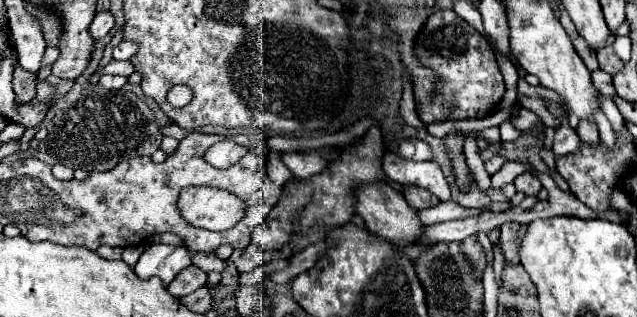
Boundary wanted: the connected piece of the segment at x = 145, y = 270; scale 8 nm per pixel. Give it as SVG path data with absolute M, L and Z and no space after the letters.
M150 245L140 255L134 271L140 279L160 277L162 283L168 285L188 265L190 265L190 251L186 247Z

